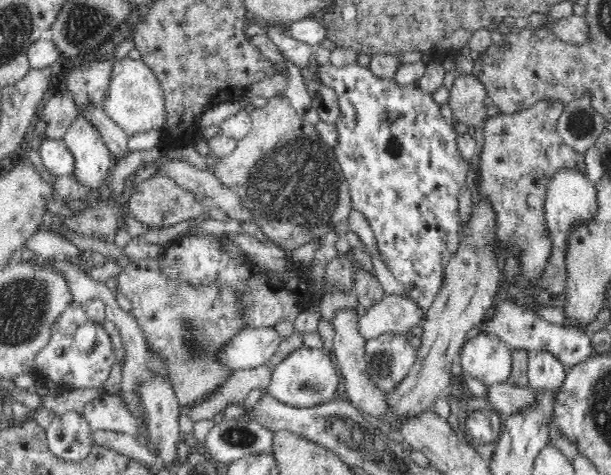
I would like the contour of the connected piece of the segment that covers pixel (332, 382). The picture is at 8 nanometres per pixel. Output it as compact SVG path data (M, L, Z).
M302 345L302 348L298 348L288 358L284 358L282 364L274 369L274 376L271 376L270 386L266 391L281 404L295 408L310 408L334 400L338 384L340 384L338 370L334 372L334 364L326 356L326 352Z

